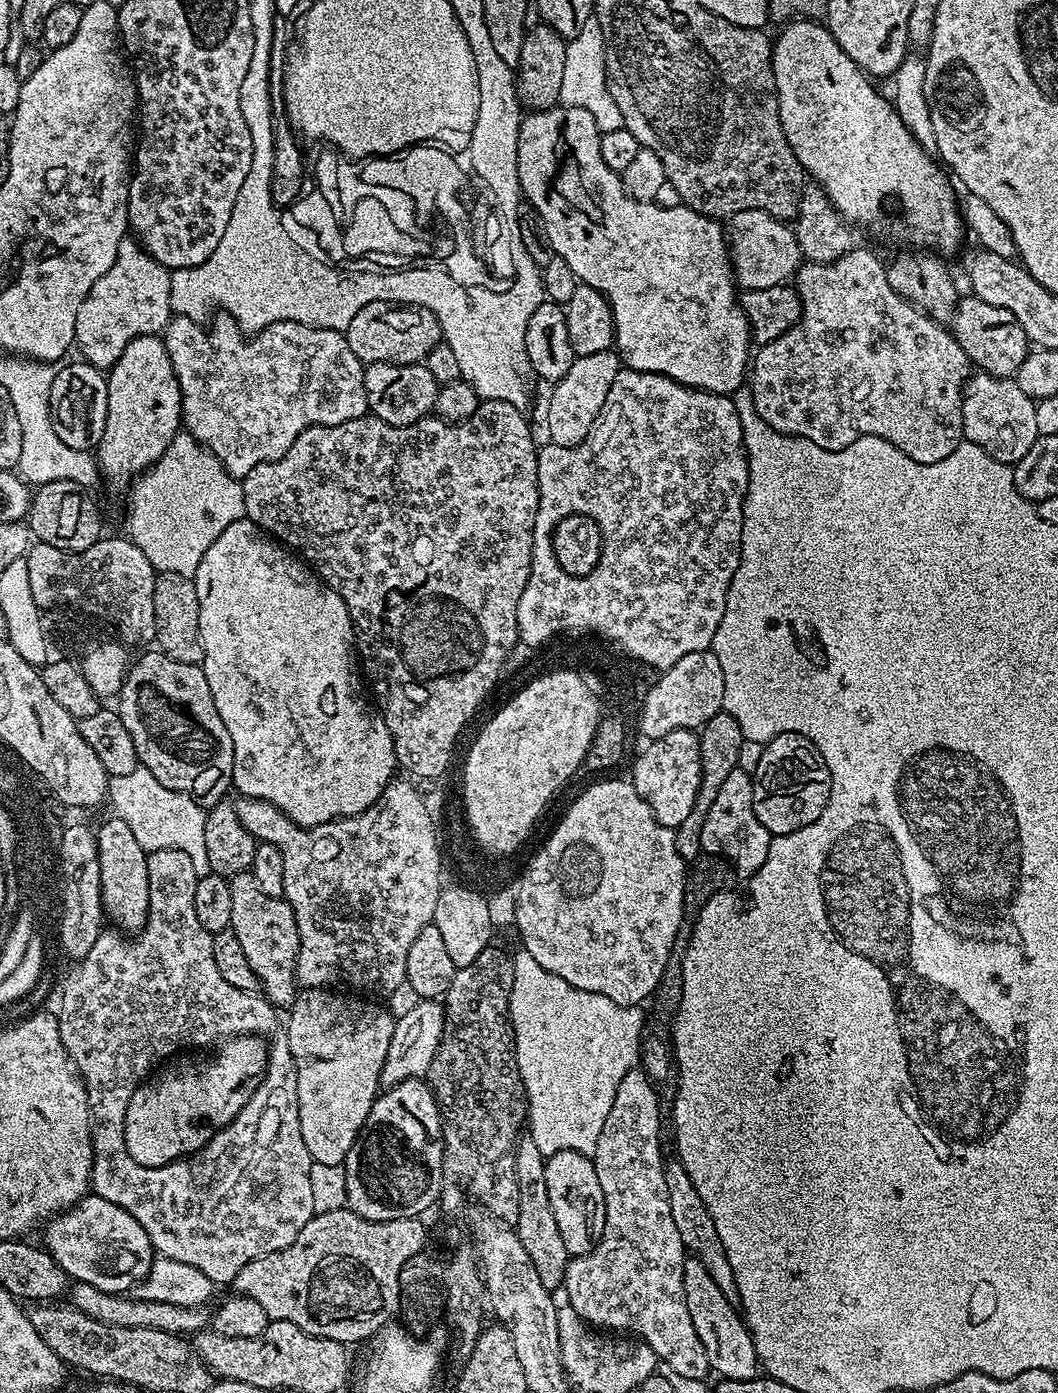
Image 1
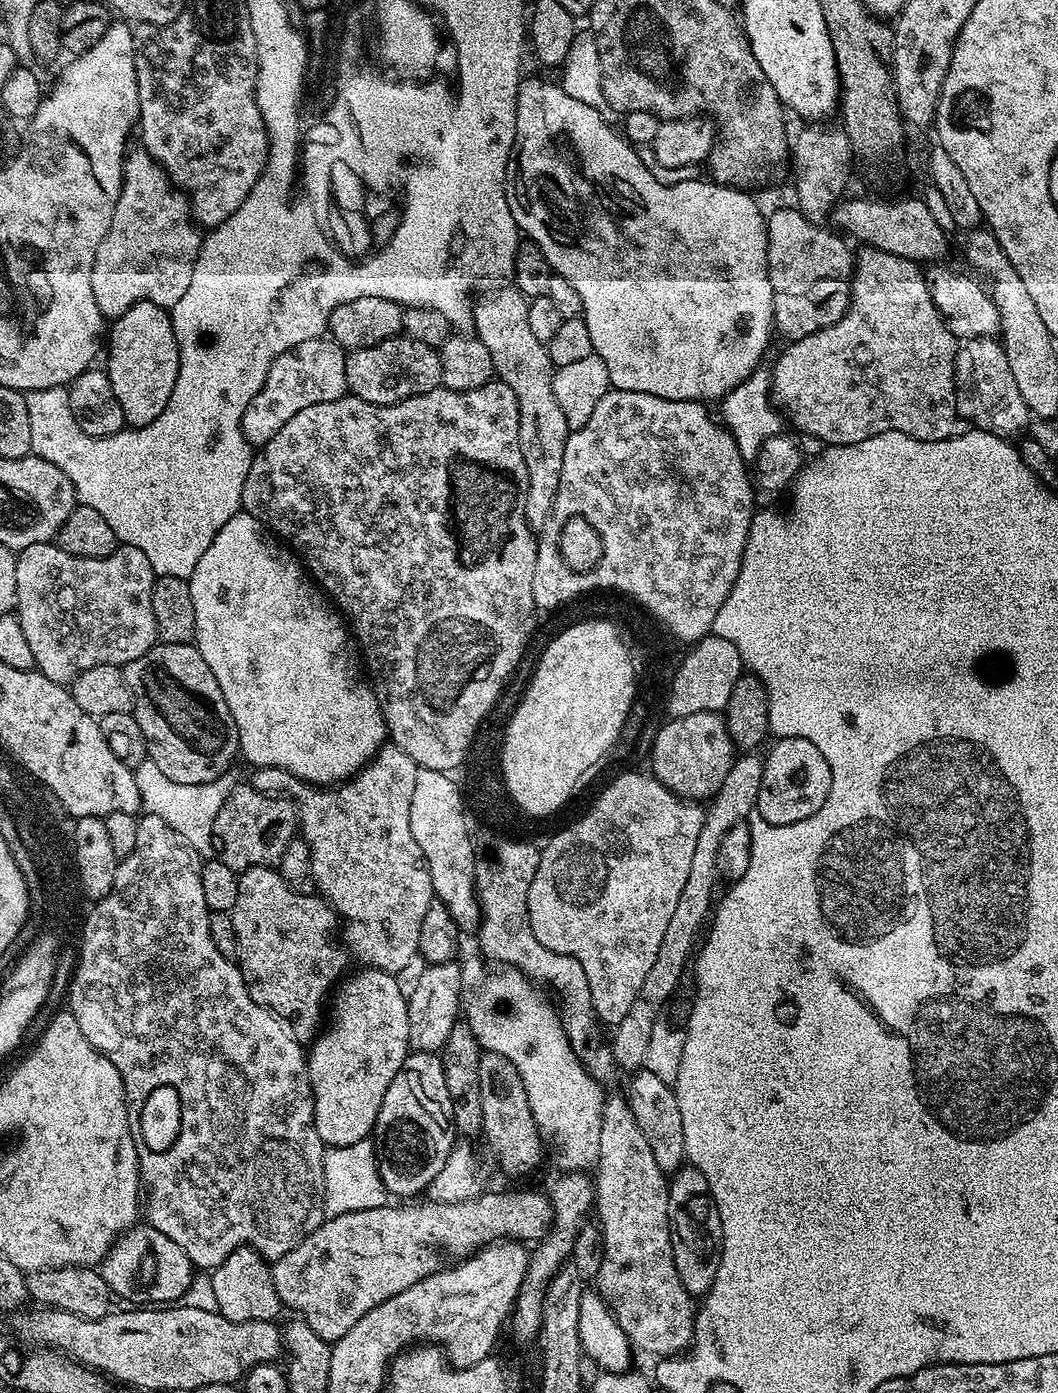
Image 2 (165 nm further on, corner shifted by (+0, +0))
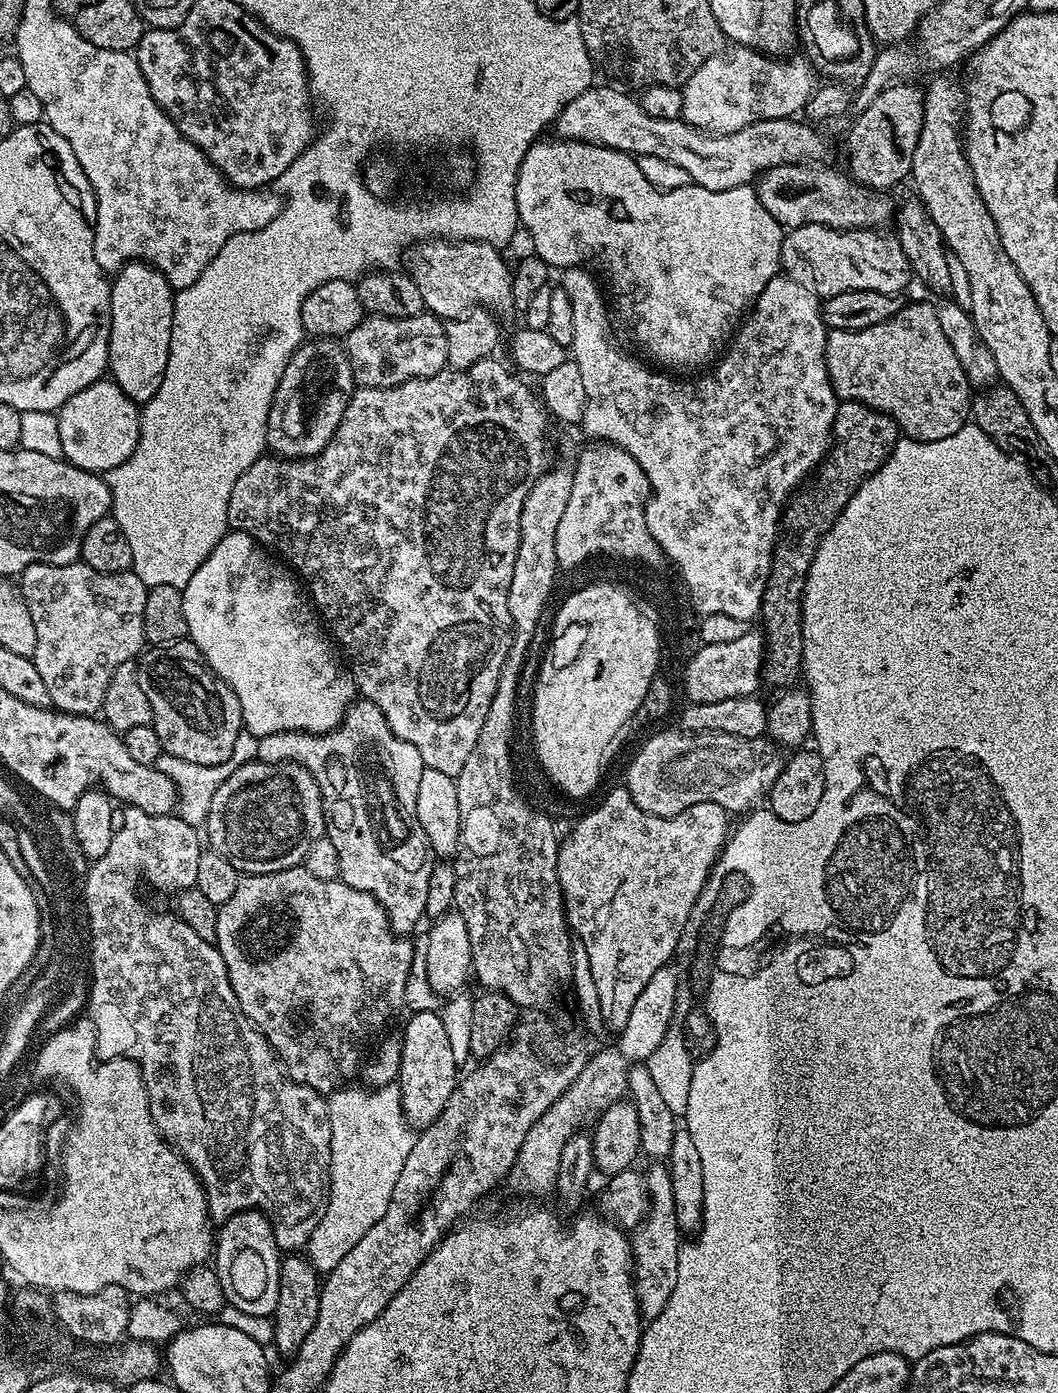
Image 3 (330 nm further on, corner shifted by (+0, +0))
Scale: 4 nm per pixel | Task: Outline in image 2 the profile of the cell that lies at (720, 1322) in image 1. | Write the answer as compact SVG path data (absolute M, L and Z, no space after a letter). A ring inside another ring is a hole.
M685 1166L669 1181L668 1224L671 1226L671 1248L674 1250L675 1269L688 1294L703 1297L712 1288L721 1262L722 1234L721 1216L709 1190L709 1183L699 1170Z

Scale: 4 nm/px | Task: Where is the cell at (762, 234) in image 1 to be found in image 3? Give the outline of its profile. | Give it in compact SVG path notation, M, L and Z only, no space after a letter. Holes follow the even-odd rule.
M807 224L785 235L780 267L794 282L806 286L817 298L842 294L846 290L878 290L891 296L903 293L914 273L900 241L887 231L850 228L844 231L821 224Z

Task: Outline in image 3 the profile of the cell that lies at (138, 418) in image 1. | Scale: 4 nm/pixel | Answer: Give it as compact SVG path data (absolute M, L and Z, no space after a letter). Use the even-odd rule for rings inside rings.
M134 260L115 273L112 290L112 325L108 343L108 372L116 385L137 404L143 406L162 386L170 350L172 301L174 289L167 278L143 260Z

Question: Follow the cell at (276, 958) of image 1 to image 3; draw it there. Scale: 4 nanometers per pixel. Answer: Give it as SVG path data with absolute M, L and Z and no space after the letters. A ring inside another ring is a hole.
M302 866L257 876L241 875L234 894L227 899L226 903L217 907L216 913L218 914L218 926L216 927L215 945L222 954L222 962L226 962L230 986L238 998L238 1006L242 1006L249 1022L255 1024L267 1038L269 1046L276 1052L276 1059L280 1061L288 1079L294 1081L295 1084L310 1086L310 1090L321 1094L331 1094L341 1086L347 1085L351 1081L348 1079L355 1072L357 1075L361 1071L362 1061L365 1059L365 1057L363 1058L363 1048L372 1039L375 1041L381 1035L379 1032L387 1026L388 1019L399 1008L405 1007L406 978L410 978L413 941L408 941L411 939L407 935L393 932L388 921L388 911L371 894L362 890L354 890L354 886L345 884L341 879L314 878L314 874L310 874Z

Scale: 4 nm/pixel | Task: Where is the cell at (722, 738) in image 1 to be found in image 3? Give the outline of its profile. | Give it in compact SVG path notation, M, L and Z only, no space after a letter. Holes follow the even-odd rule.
M841 401L835 412L835 422L832 427L832 442L828 453L817 467L813 486L806 492L801 491L791 499L782 514L782 527L776 538L772 551L770 574L766 578L766 590L760 603L759 619L764 620L762 635L764 637L764 664L760 668L763 683L775 690L784 690L797 683L802 669L802 608L800 599L804 597L804 579L810 575L810 562L820 547L820 540L827 535L828 528L835 524L837 517L844 511L846 502L852 500L854 490L870 474L878 471L882 462L892 452L898 442L900 431L895 422L884 412L874 411L865 404L852 401Z

